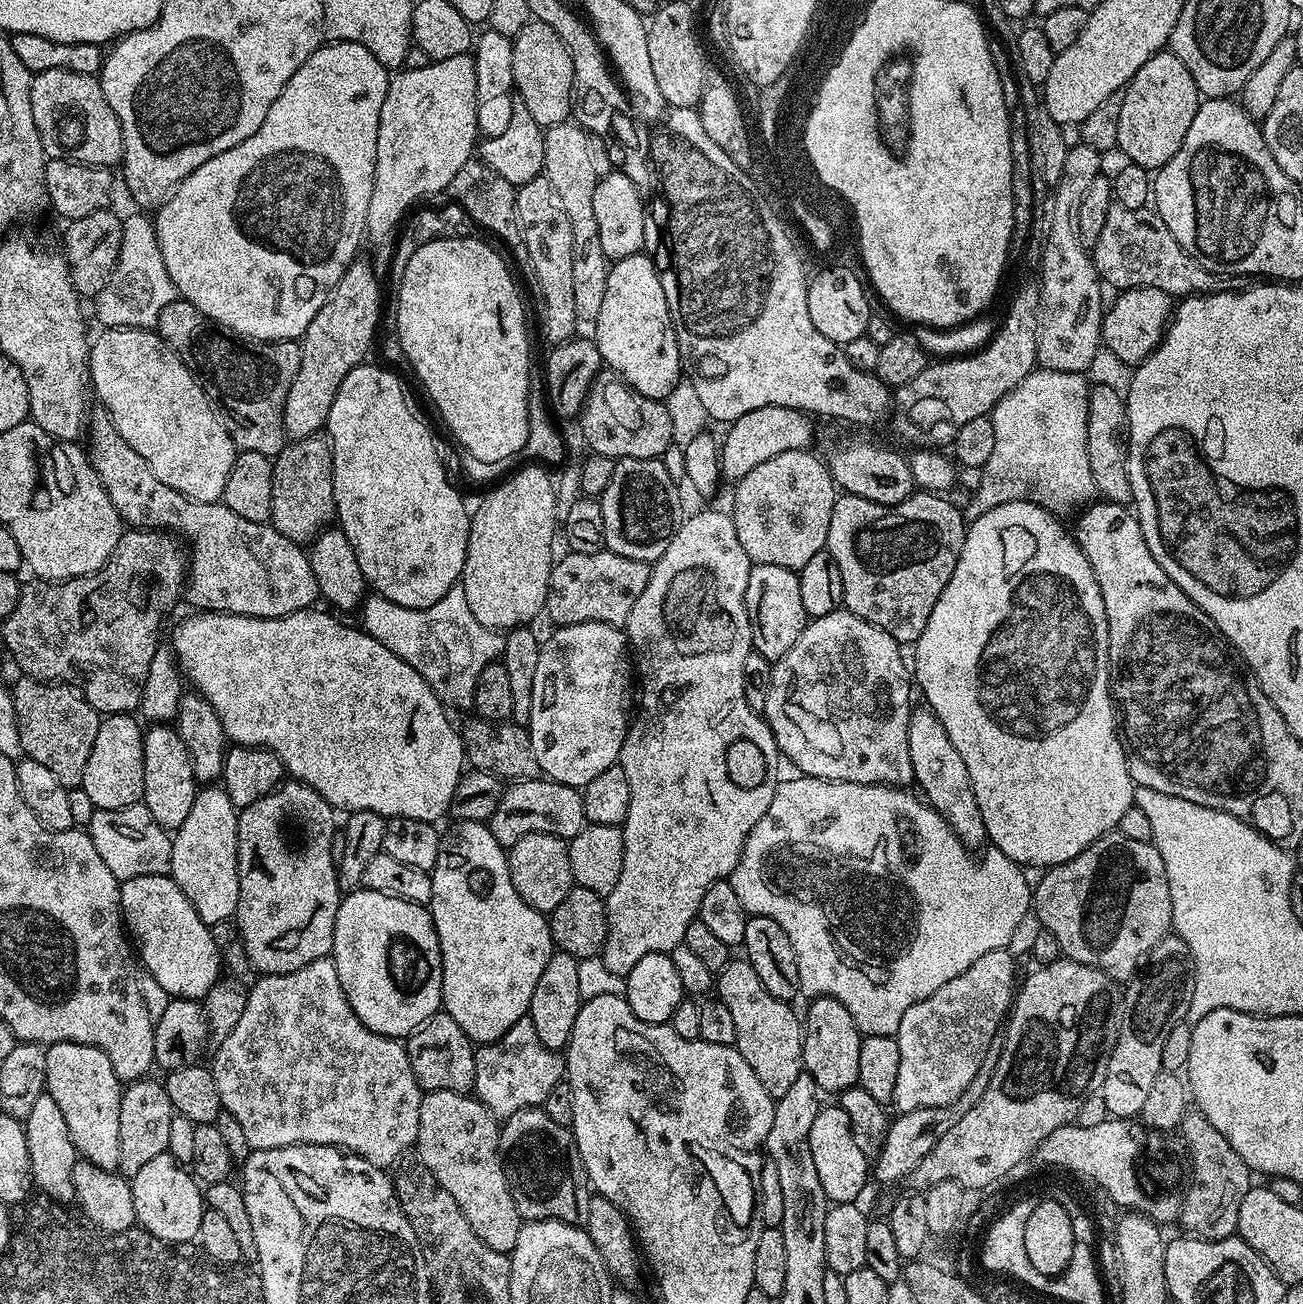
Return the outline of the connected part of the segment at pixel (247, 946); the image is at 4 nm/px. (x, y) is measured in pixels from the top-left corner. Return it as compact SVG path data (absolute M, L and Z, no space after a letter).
M291 778L281 782L270 794L258 798L258 802L239 809L238 850L236 851L236 857L238 858L238 866L240 867L240 889L238 890L238 906L236 907L234 923L236 925L239 943L244 945L244 949L248 955L248 961L252 963L252 967L257 973L266 976L290 974L310 962L325 959L332 951L334 922L336 921L338 906L342 899L342 889L336 880L337 863L332 857L334 836L338 831L338 820L336 824L335 815L337 816L337 813L334 811L332 805L326 802L326 798L322 798L322 794L318 794L318 790L314 790L311 786L304 784L300 780Z

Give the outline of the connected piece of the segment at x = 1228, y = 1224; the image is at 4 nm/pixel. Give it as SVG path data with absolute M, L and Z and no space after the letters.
M1189 1110L1182 1118L1178 1129L1188 1143L1188 1160L1192 1163L1192 1181L1183 1189L1179 1223L1184 1224L1185 1233L1201 1240L1225 1240L1227 1236L1237 1235L1238 1209L1242 1207L1242 1198L1246 1198L1250 1187L1250 1170L1242 1158L1210 1126L1206 1114Z

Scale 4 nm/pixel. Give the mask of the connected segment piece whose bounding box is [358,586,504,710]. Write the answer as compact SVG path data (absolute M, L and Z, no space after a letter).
M460 586L451 588L445 596L438 598L438 602L434 602L434 606L425 608L398 606L398 602L390 602L384 596L372 594L365 599L359 609L359 616L363 631L368 632L370 638L382 642L382 646L386 646L390 654L398 654L402 662L414 666L414 670L418 670L418 674L426 678L428 685L436 691L436 695L445 705L453 709L472 708L474 686L478 686L478 674L482 674L482 670L486 670L488 664L497 663L504 654L504 636L495 628L482 626L482 622L478 622L474 614L470 614L470 605L466 603L466 594Z

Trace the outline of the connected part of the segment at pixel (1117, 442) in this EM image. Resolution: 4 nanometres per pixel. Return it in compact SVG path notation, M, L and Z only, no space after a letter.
M1093 383L1088 390L1088 425L1086 426L1086 450L1090 453L1090 470L1094 474L1097 493L1107 503L1132 504L1132 487L1128 473L1128 413L1126 400L1112 384Z

